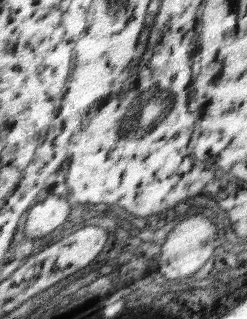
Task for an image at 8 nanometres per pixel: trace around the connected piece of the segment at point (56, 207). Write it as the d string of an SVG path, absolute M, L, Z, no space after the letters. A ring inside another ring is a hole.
M58 195L48 197L30 211L30 219L26 227L28 239L38 239L54 233L58 227L62 227L68 221L70 215L72 215L72 205L68 203L66 197L58 197Z

